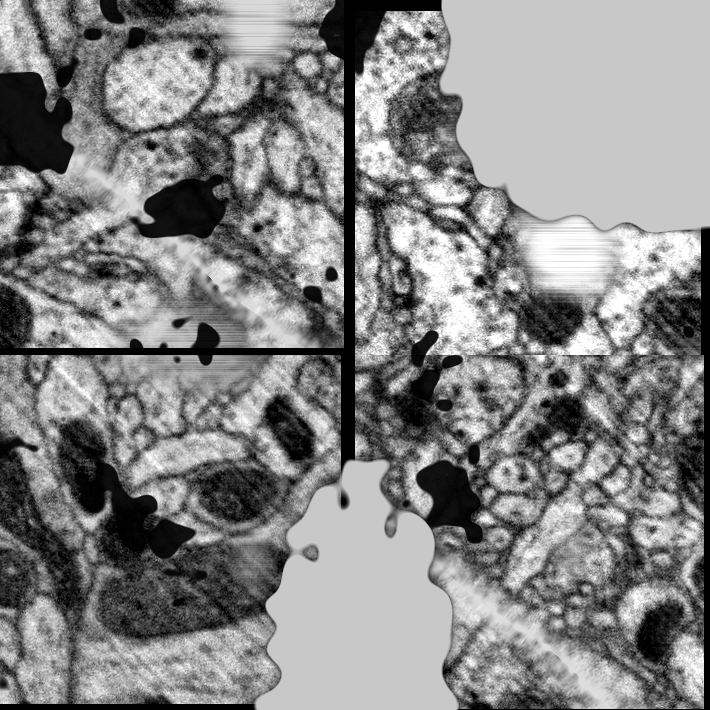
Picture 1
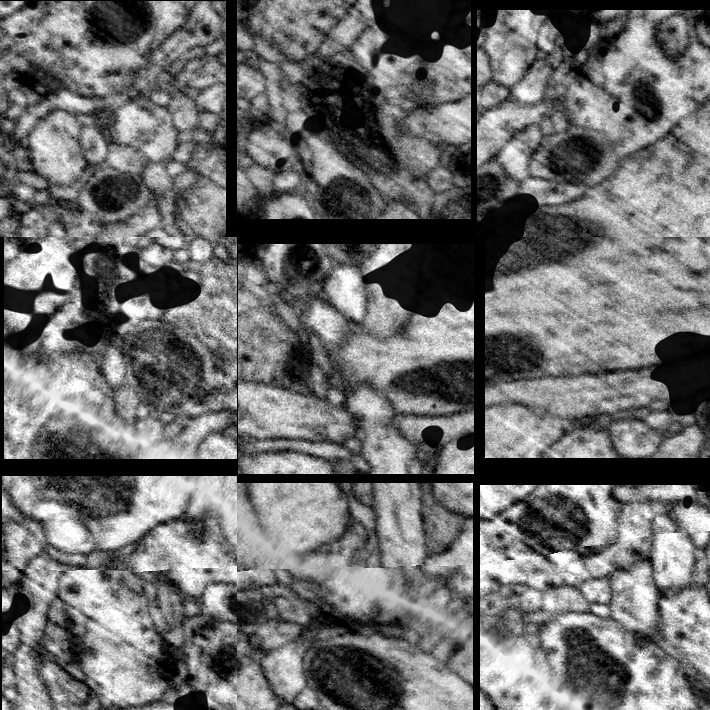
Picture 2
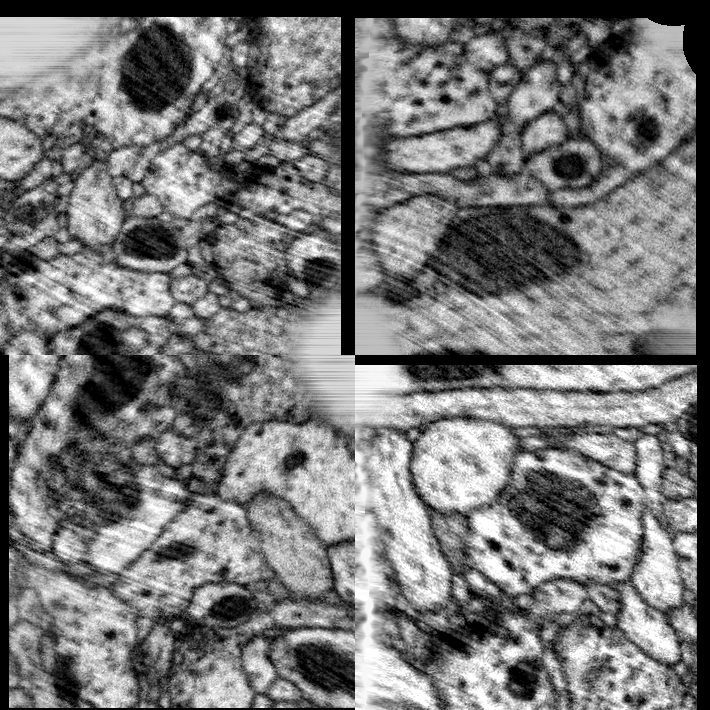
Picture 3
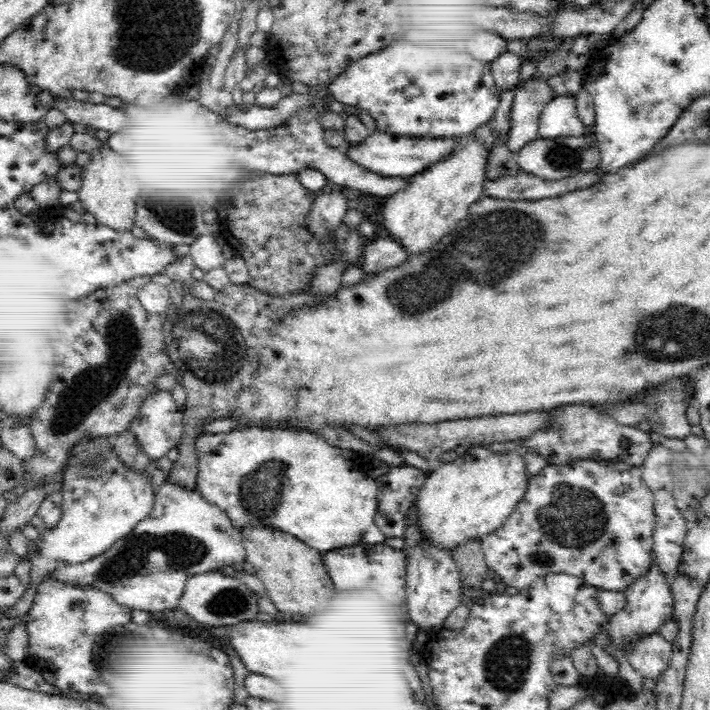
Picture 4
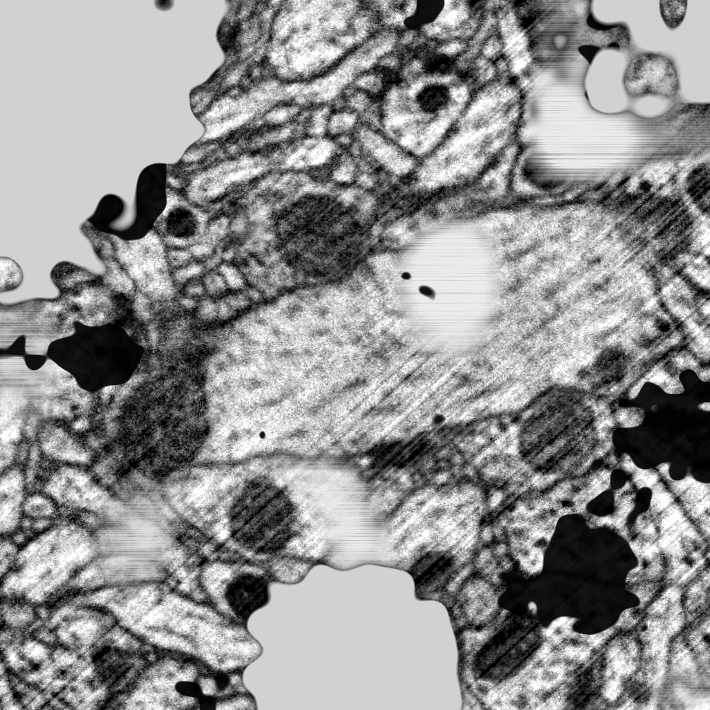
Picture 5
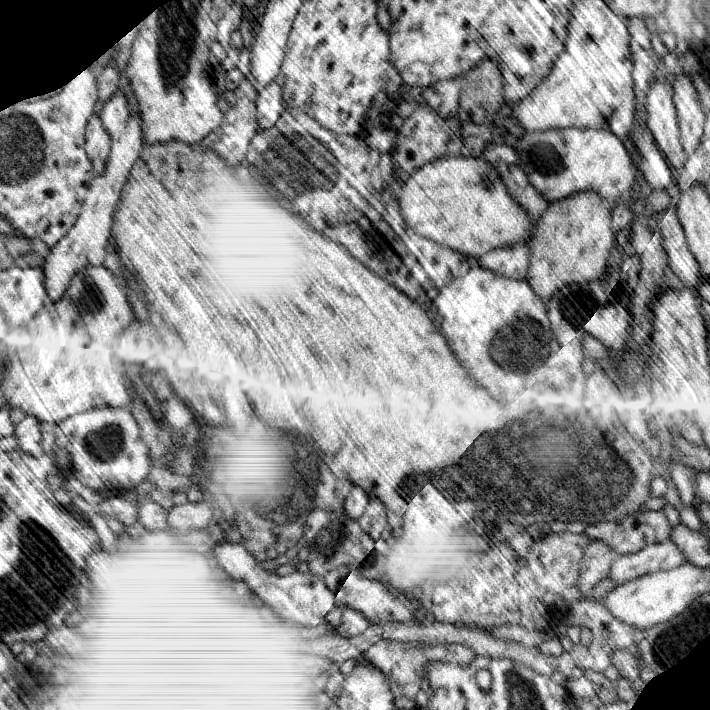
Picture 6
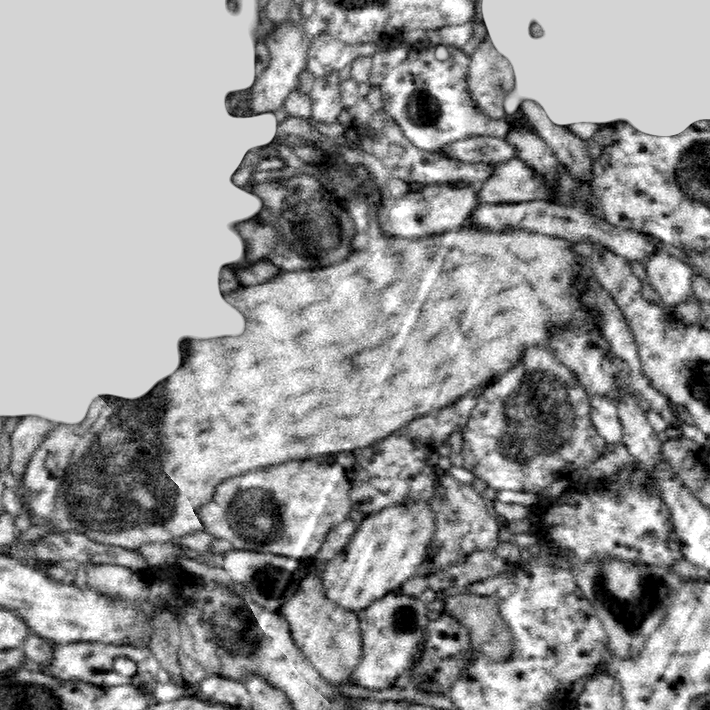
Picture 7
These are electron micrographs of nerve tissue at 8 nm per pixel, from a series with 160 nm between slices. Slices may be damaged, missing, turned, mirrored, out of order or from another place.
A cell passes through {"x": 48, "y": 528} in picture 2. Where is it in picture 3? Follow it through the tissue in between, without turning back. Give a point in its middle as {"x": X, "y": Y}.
{"x": 68, "y": 548}

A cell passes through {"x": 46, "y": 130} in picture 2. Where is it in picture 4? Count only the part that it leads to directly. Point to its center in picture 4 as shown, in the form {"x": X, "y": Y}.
{"x": 110, "y": 188}

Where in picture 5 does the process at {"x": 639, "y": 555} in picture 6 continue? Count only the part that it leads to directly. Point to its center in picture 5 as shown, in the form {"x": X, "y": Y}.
{"x": 7, "y": 494}

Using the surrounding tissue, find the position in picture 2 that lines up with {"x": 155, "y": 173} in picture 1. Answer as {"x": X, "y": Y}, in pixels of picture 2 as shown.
{"x": 509, "y": 548}

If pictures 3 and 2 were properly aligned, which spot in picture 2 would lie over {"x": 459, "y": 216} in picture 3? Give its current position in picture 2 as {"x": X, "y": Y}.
{"x": 438, "y": 193}

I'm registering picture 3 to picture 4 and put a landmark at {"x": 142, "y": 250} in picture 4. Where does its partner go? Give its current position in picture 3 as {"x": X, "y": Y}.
{"x": 123, "y": 289}

